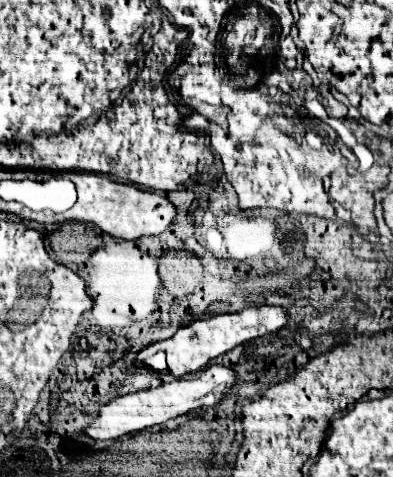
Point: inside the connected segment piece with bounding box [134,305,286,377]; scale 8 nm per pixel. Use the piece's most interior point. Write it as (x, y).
(202, 340)

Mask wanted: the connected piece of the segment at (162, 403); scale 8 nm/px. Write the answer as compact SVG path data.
M208 365L200 375L194 379L174 379L170 383L164 383L160 387L152 387L146 391L136 391L130 395L114 397L110 403L102 405L98 411L98 417L84 427L82 433L86 433L92 439L118 439L128 433L138 433L144 429L150 429L154 425L162 425L168 419L174 419L178 415L186 415L192 409L216 405L236 383L236 373L230 367L224 365Z

